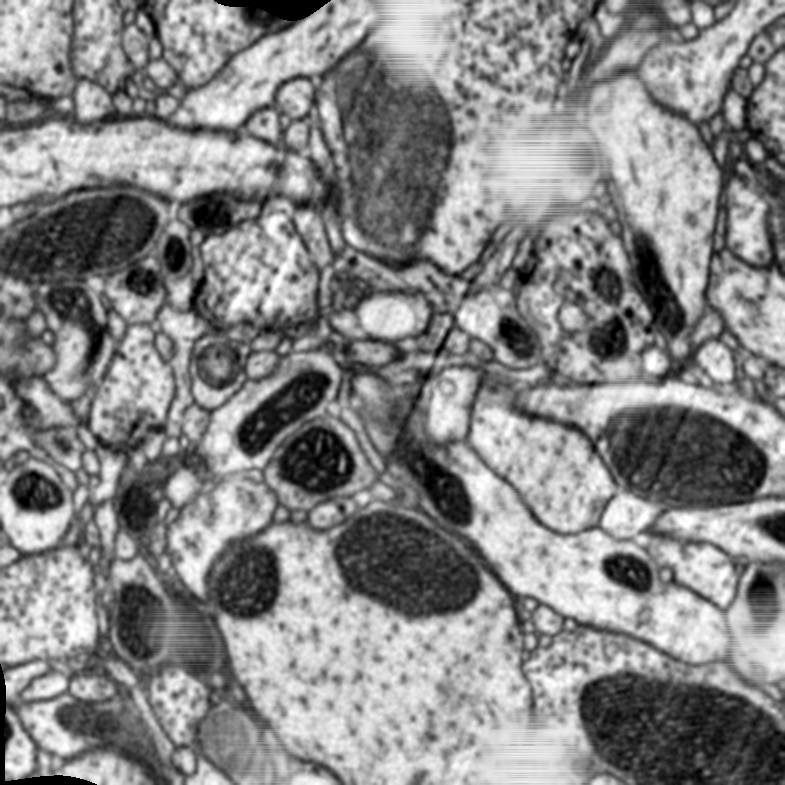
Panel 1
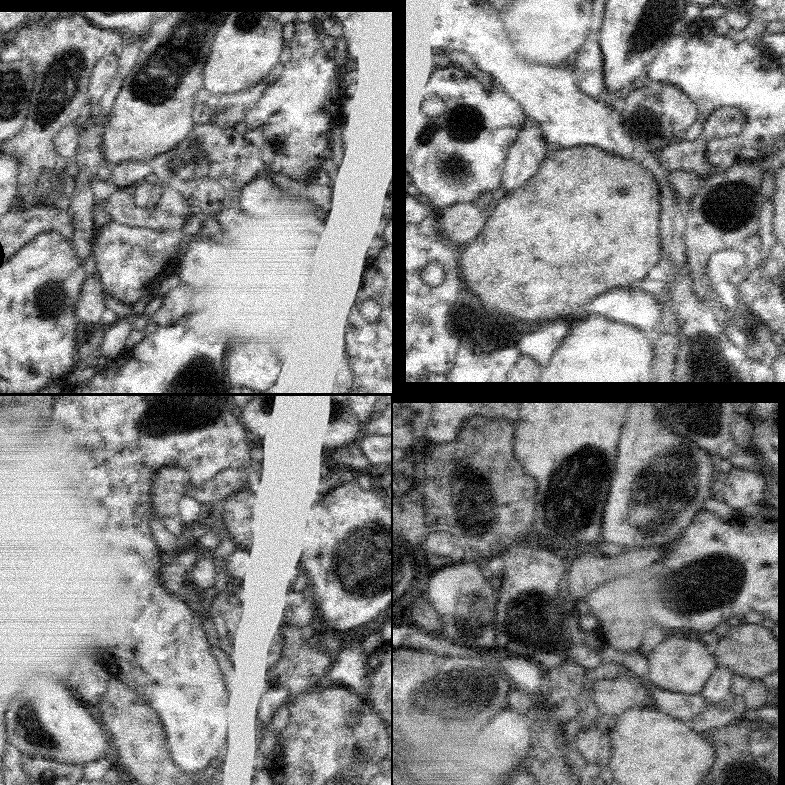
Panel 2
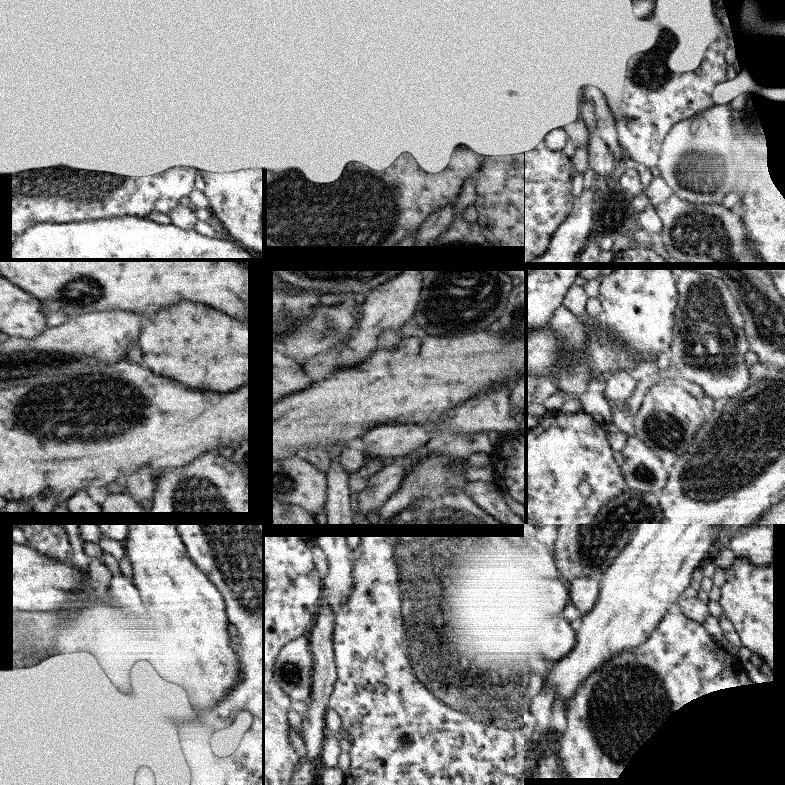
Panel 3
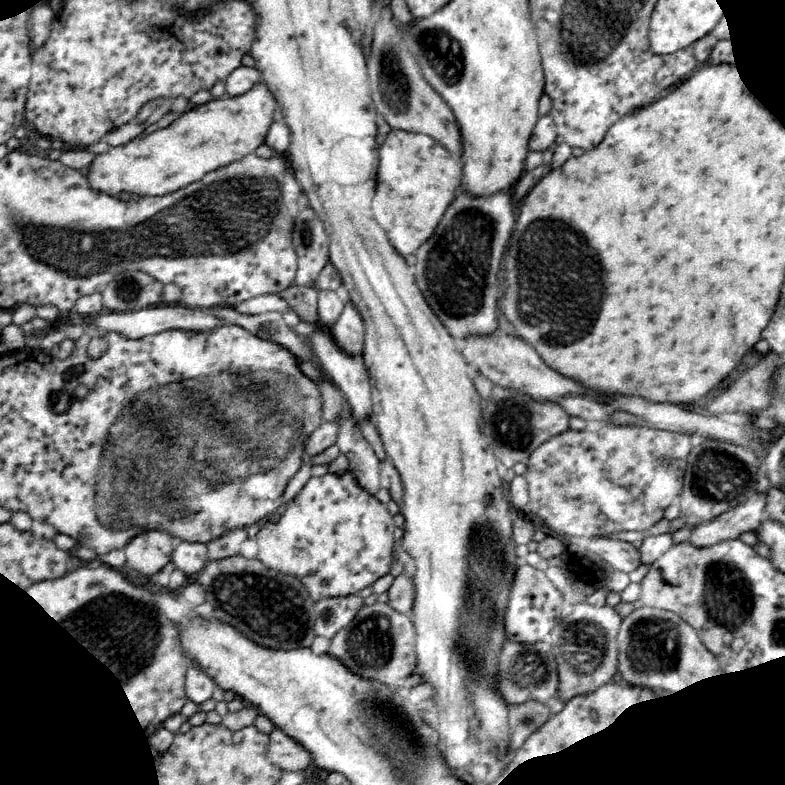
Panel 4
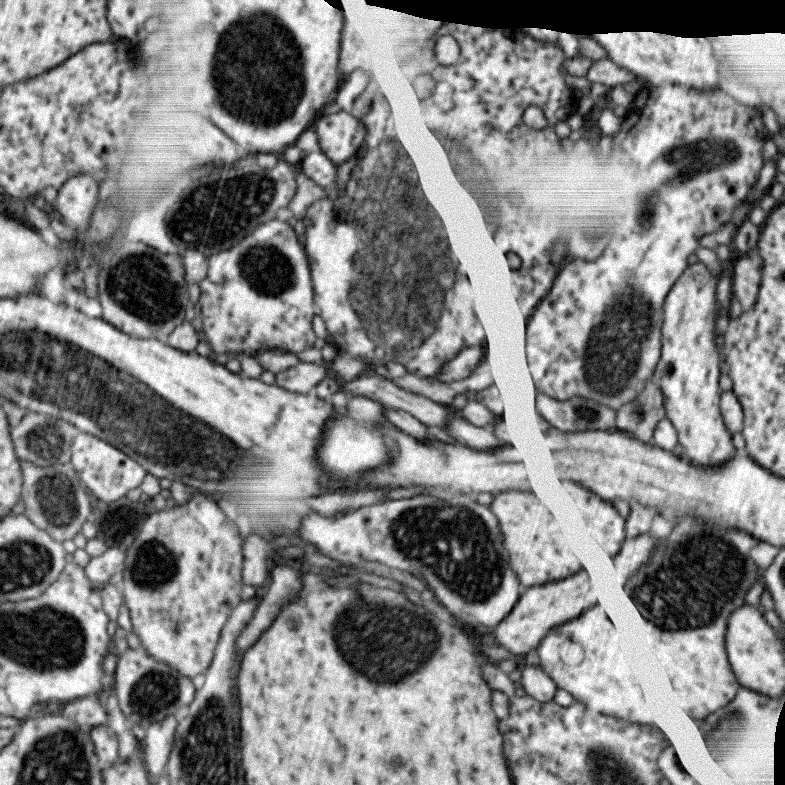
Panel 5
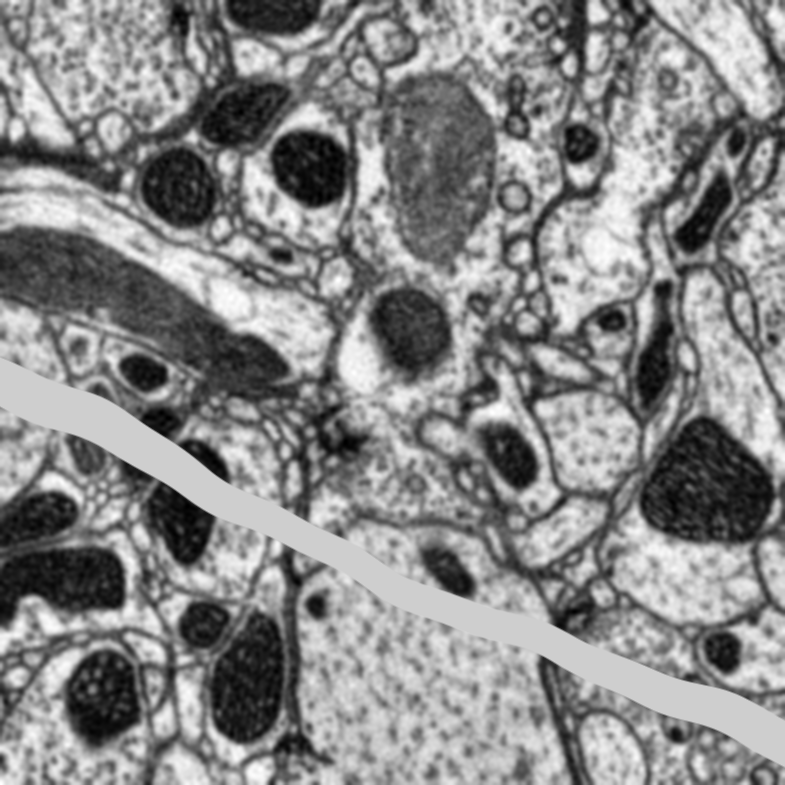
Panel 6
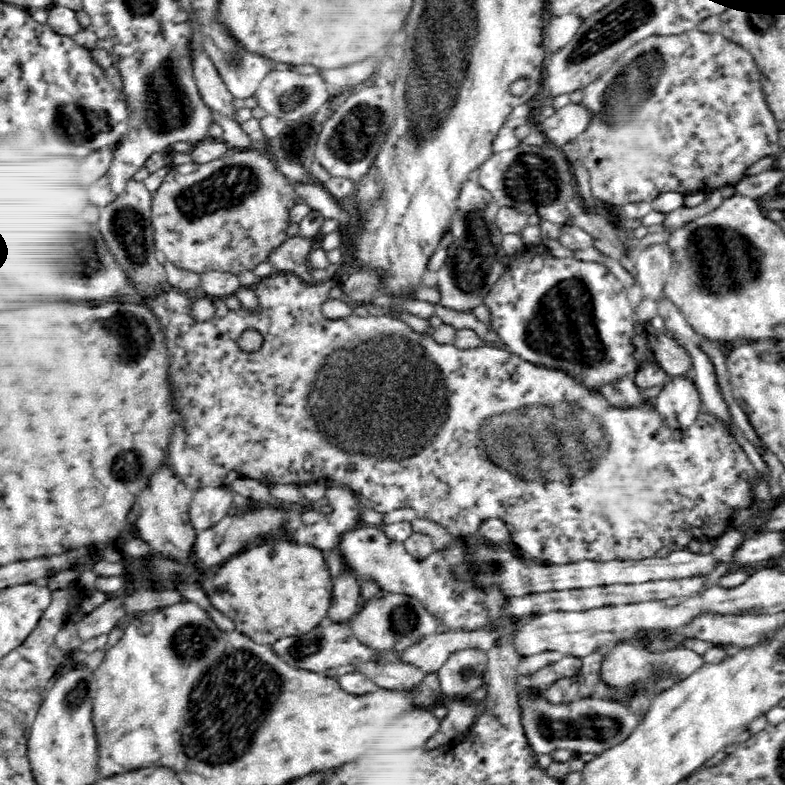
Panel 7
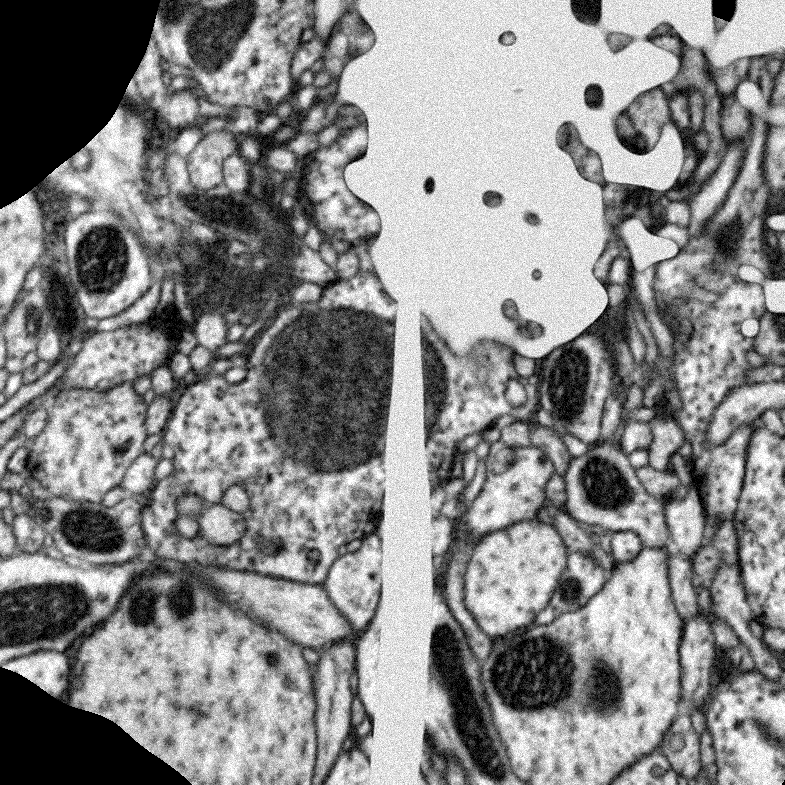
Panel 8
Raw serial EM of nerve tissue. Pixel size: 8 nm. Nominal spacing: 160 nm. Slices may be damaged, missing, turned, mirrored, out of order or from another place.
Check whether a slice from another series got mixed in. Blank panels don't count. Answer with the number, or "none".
2

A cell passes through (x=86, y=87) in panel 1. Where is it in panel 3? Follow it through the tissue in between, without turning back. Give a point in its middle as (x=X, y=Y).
(x=756, y=544)

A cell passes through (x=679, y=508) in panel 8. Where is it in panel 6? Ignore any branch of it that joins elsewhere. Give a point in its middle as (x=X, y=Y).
(x=740, y=307)

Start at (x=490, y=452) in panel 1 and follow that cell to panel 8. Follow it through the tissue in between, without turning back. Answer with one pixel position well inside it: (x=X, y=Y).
(x=512, y=574)

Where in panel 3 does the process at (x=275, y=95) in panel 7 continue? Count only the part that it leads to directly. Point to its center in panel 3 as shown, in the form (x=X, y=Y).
(x=711, y=235)

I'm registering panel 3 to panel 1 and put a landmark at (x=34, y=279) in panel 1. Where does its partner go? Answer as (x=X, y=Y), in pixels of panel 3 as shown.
(x=773, y=392)

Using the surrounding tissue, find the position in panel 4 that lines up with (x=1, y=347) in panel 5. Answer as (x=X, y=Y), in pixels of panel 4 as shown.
(x=477, y=754)

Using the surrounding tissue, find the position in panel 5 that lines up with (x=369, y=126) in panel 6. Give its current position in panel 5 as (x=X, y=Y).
(x=334, y=222)

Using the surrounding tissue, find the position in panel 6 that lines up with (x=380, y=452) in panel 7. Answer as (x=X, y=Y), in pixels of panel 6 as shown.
(x=451, y=346)

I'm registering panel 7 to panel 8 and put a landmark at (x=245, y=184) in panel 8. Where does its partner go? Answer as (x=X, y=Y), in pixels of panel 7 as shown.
(x=504, y=218)

